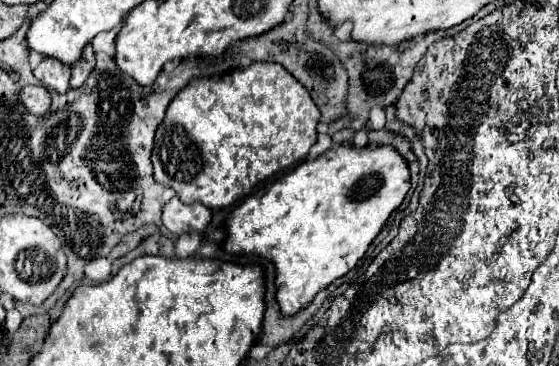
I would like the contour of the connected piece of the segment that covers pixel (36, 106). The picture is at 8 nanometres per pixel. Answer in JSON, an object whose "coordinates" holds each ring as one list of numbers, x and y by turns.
{"coordinates":[[24,86,20,90,20,100,32,114,44,114,50,106,50,94,44,86]]}

